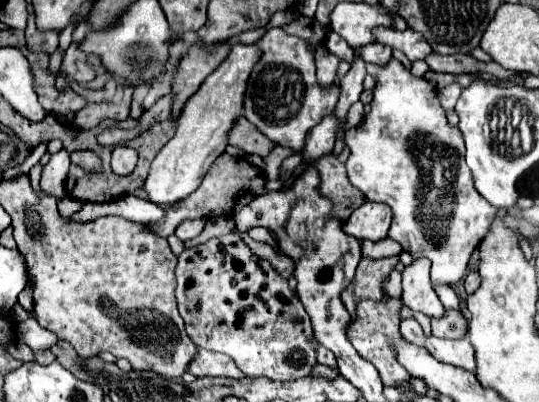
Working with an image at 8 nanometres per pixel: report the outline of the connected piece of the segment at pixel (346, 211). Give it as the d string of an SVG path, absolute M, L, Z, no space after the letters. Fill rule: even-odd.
M343 147L339 155L321 157L315 163L321 175L321 191L325 193L325 197L333 201L335 205L333 211L341 221L347 221L349 215L365 203L365 195L361 195L361 191L357 191L357 187L349 183L345 169L347 159L349 159L349 147Z

